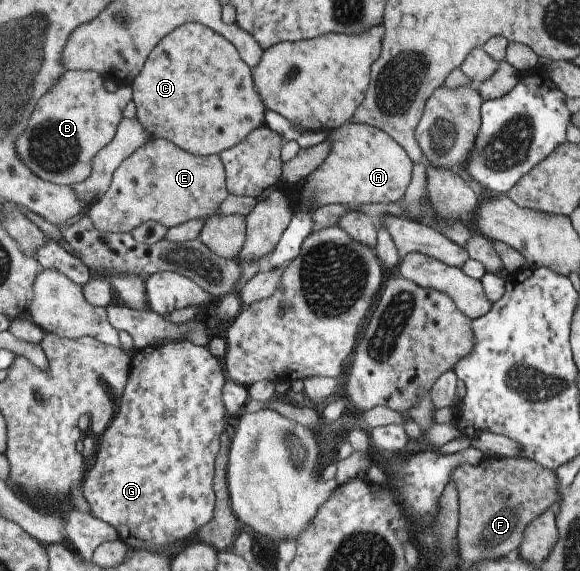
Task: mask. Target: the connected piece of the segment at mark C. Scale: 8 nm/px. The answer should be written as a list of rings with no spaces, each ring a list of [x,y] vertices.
[[[198,22],[185,23],[174,29],[174,31],[171,31],[166,37],[163,37],[148,54],[143,68],[131,81],[130,87],[132,88],[131,100],[134,102],[135,108],[137,109],[135,117],[141,123],[141,126],[149,133],[150,137],[167,139],[175,143],[178,147],[181,147],[184,151],[196,154],[197,156],[219,155],[220,152],[230,149],[238,145],[241,141],[244,141],[251,131],[266,124],[266,107],[257,92],[249,65],[242,61],[235,45],[232,45],[232,43],[224,39],[219,33],[212,31],[209,27],[203,26]]]

